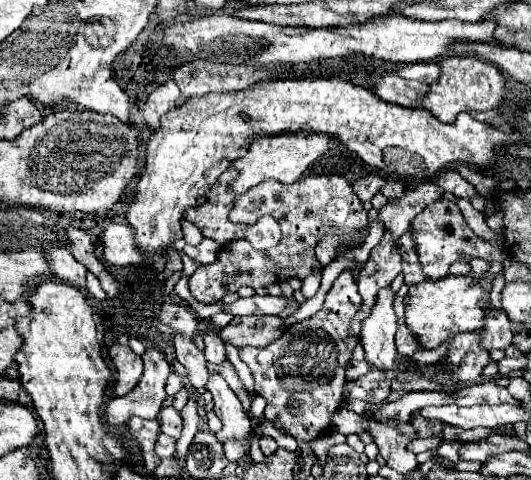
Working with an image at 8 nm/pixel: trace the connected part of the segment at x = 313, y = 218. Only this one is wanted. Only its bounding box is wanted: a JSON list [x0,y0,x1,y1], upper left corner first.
[189,175,369,305]

